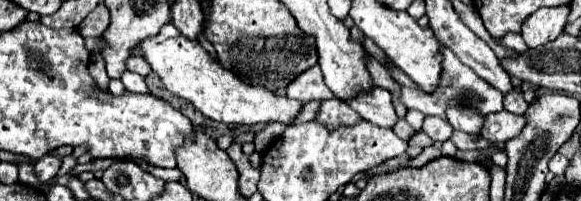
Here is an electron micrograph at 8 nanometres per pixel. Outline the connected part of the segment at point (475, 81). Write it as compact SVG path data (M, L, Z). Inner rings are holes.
M442 46L442 80L438 84L438 88L434 88L434 92L422 92L422 88L406 88L406 86L400 86L400 102L408 108L408 110L418 110L422 112L424 116L438 116L442 120L448 120L446 118L446 110L448 108L474 108L478 110L482 116L490 114L490 112L496 112L496 110L502 110L500 102L504 98L504 108L508 112L514 112L514 114L524 114L526 108L528 108L528 102L522 98L522 92L516 92L512 90L510 94L500 94L496 88L492 88L486 80L478 78L474 74L472 68L464 66L446 46Z

